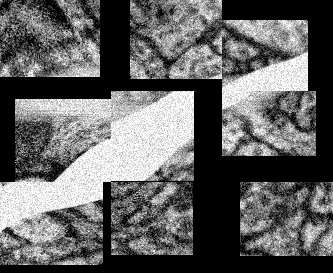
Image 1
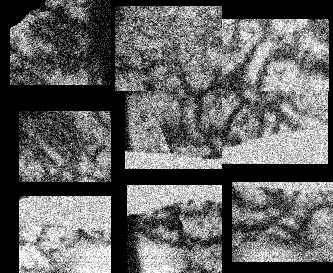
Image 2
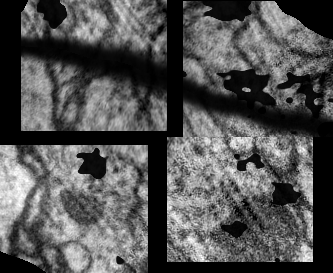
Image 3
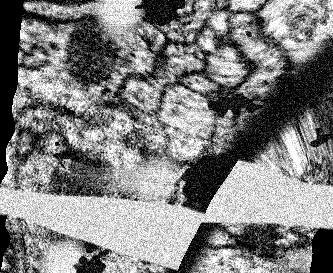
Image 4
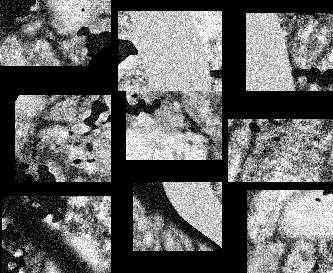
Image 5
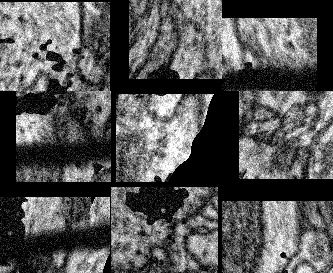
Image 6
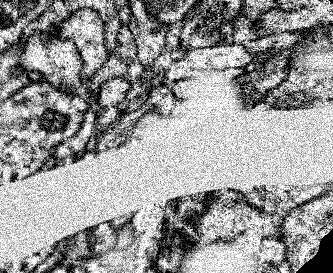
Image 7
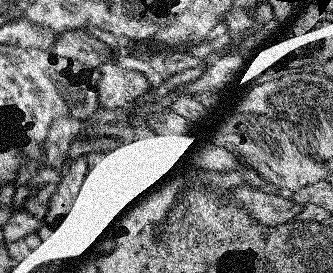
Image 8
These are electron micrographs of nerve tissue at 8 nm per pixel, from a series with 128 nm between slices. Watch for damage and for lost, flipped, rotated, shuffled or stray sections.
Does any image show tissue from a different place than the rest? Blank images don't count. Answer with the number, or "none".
6

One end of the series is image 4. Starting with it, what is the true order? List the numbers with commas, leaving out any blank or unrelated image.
4, 3, 1, 7, 8, 2, 5

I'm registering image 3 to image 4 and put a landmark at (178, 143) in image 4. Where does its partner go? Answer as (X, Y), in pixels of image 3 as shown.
(194, 142)

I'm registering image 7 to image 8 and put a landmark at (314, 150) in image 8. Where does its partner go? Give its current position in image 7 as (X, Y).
(232, 35)

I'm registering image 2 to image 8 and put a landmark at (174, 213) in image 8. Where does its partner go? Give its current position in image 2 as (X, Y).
(135, 53)

